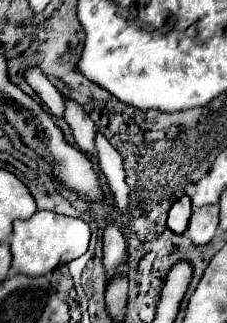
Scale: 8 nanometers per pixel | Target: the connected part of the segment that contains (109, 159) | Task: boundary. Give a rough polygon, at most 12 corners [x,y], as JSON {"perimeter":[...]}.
{"perimeter":[[95,131],[99,167],[119,209],[129,207],[123,159]]}

